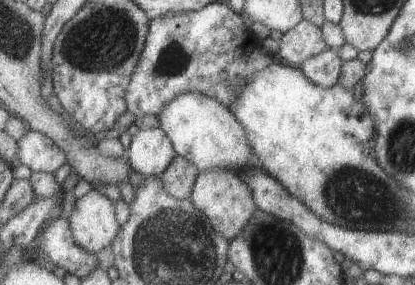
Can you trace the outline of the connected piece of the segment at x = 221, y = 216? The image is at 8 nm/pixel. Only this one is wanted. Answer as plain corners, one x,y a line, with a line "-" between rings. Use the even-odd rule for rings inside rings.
210,168
198,173
189,197
195,210
201,211
213,232
222,236
227,242
234,239
251,218
256,206
244,181
235,171

